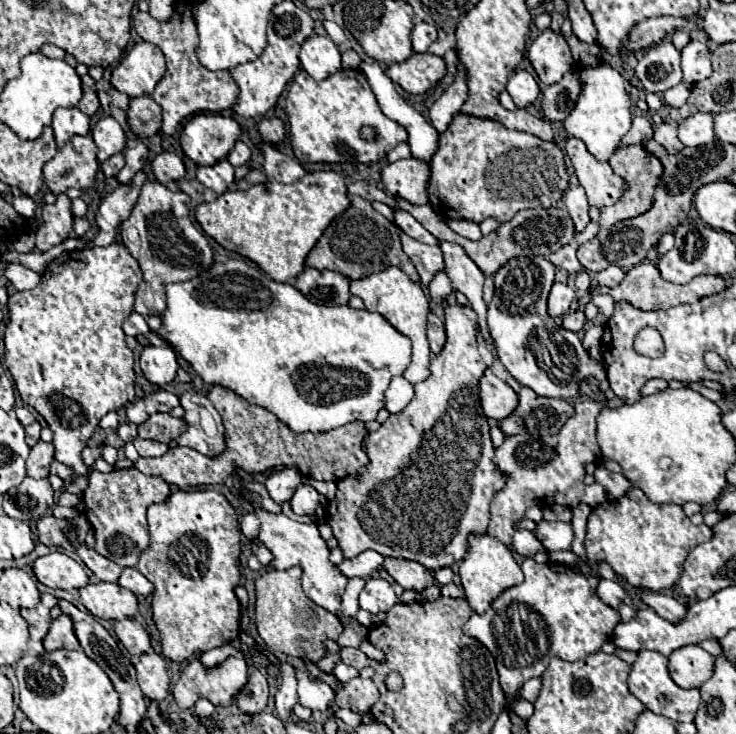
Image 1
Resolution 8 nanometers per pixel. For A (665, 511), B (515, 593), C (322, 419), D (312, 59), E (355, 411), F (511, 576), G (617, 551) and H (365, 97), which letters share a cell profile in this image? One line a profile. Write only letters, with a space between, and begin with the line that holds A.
A G
B
C E
D
F
H

